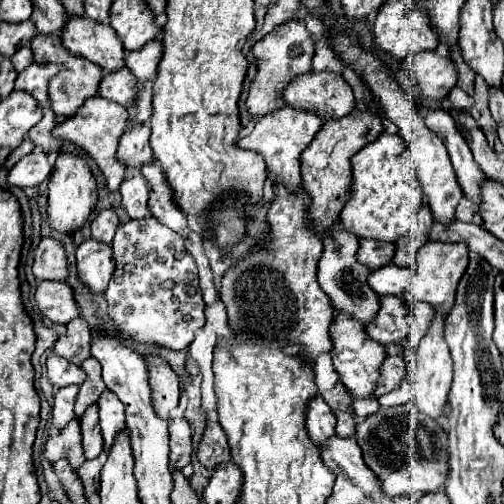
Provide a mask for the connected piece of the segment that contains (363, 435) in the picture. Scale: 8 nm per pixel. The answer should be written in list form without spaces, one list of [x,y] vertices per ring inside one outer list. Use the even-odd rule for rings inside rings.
[[[413,401],[397,407],[381,407],[357,425],[355,439],[363,449],[365,463],[379,475],[383,493],[389,497],[409,495],[413,491],[443,491],[449,475],[447,431],[437,419],[423,415]]]

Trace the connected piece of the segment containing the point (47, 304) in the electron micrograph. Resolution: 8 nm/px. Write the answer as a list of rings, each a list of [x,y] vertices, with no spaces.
[[[41,281],[35,299],[41,313],[53,323],[67,325],[71,319],[79,317],[79,307],[73,299],[73,289],[65,281]]]

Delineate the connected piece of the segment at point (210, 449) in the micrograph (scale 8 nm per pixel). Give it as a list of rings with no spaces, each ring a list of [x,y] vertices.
[[[217,421],[207,423],[207,433],[205,433],[203,441],[199,443],[197,459],[209,471],[215,469],[217,465],[225,465],[225,463],[231,461],[227,435],[225,435],[225,431],[221,429],[221,425]]]

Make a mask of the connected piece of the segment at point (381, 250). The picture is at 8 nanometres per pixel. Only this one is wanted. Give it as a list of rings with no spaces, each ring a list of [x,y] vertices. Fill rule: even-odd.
[[[361,239],[359,241],[359,251],[357,251],[357,259],[367,265],[369,269],[379,269],[385,263],[389,263],[393,259],[395,253],[395,245],[387,243],[387,241],[373,241],[373,239]]]

